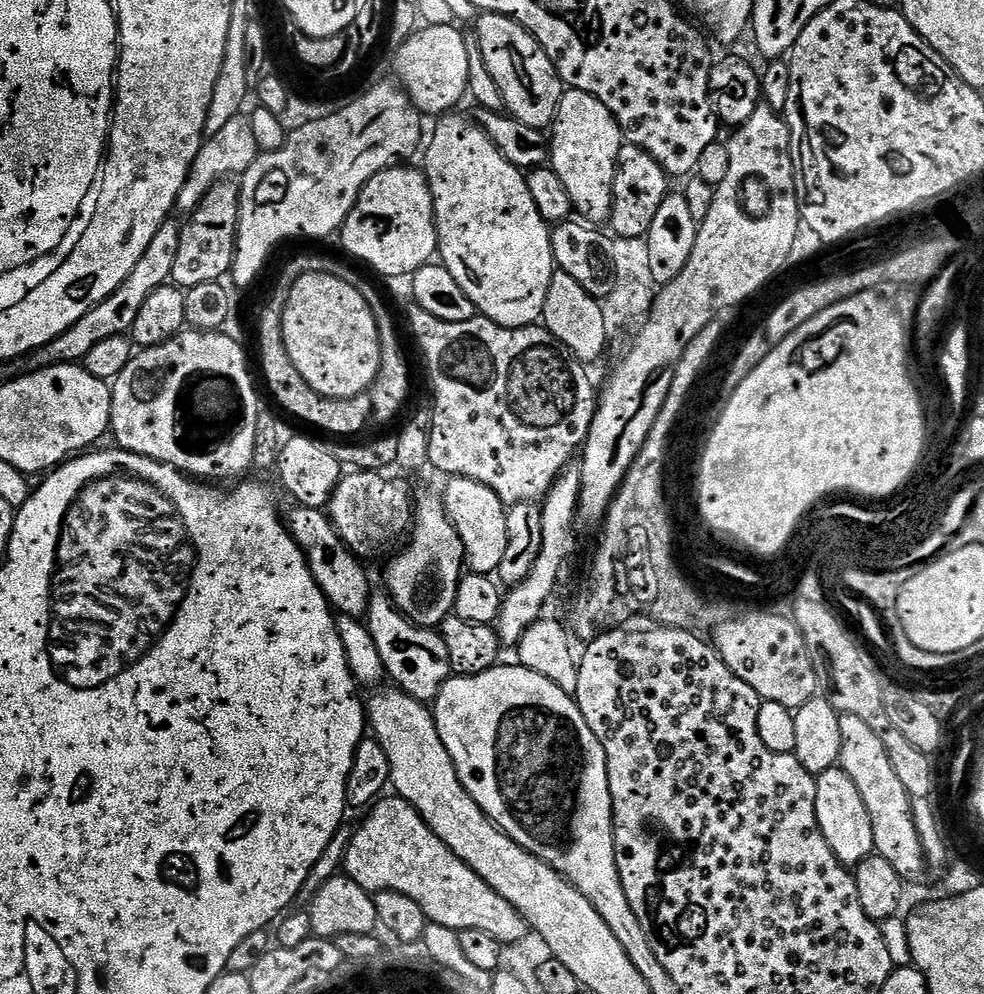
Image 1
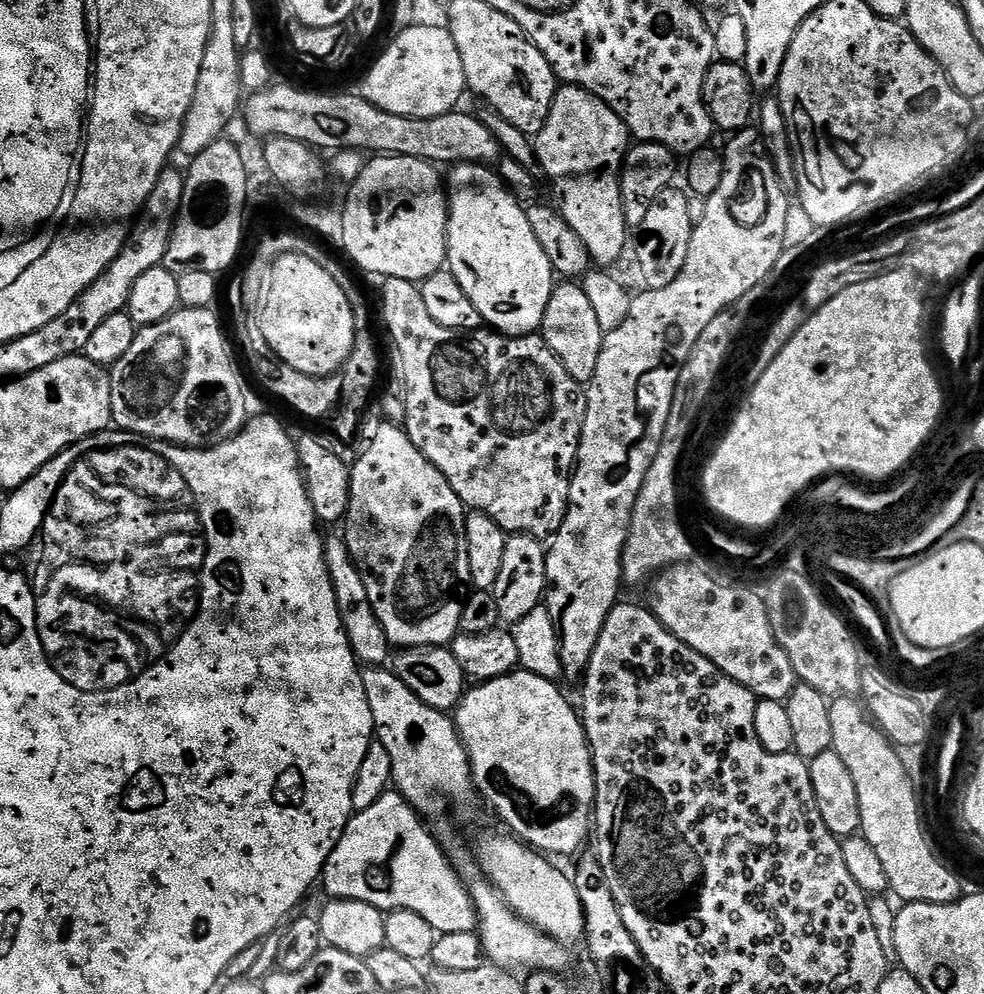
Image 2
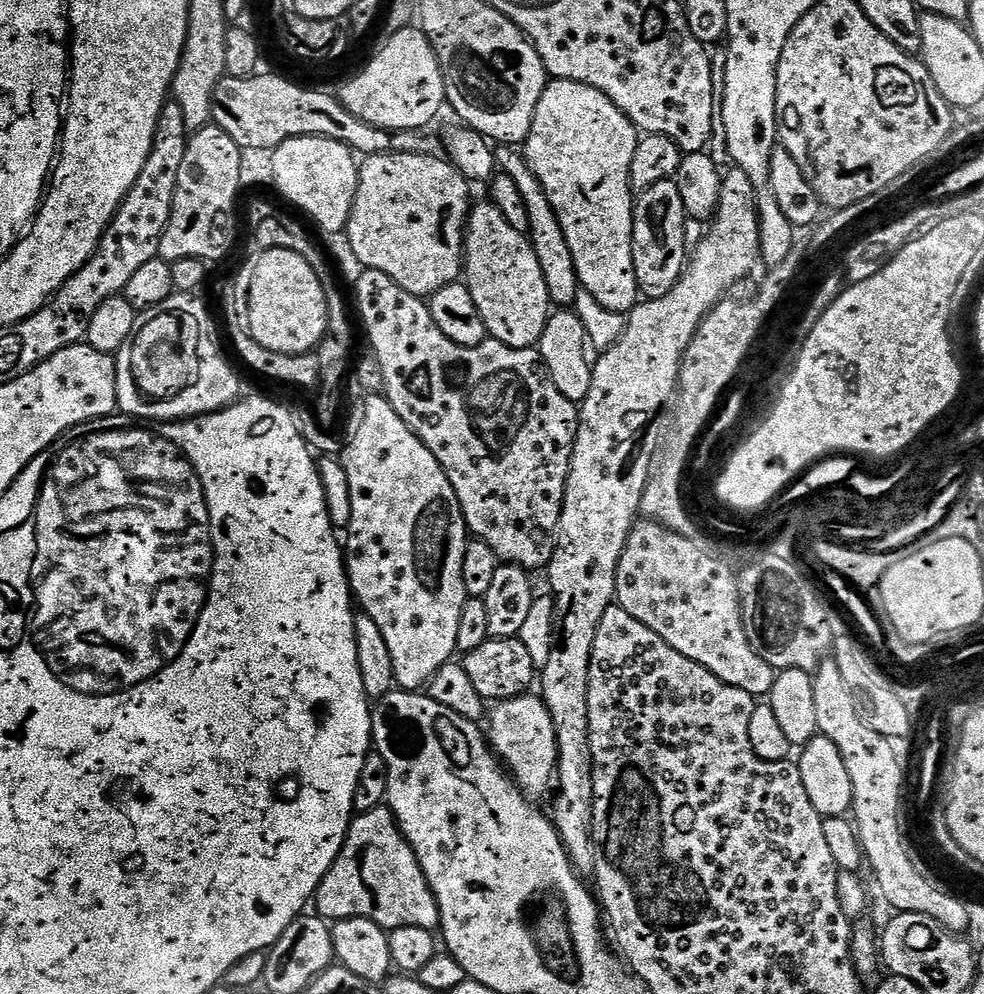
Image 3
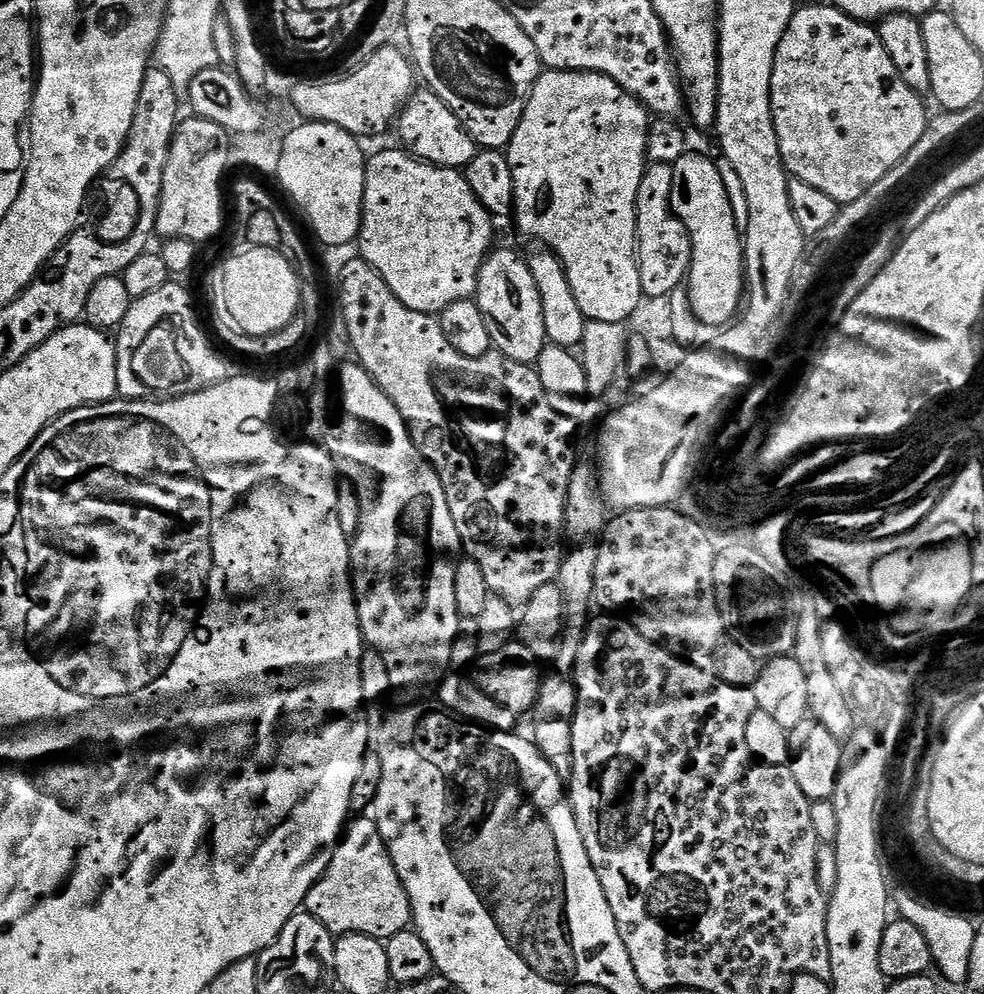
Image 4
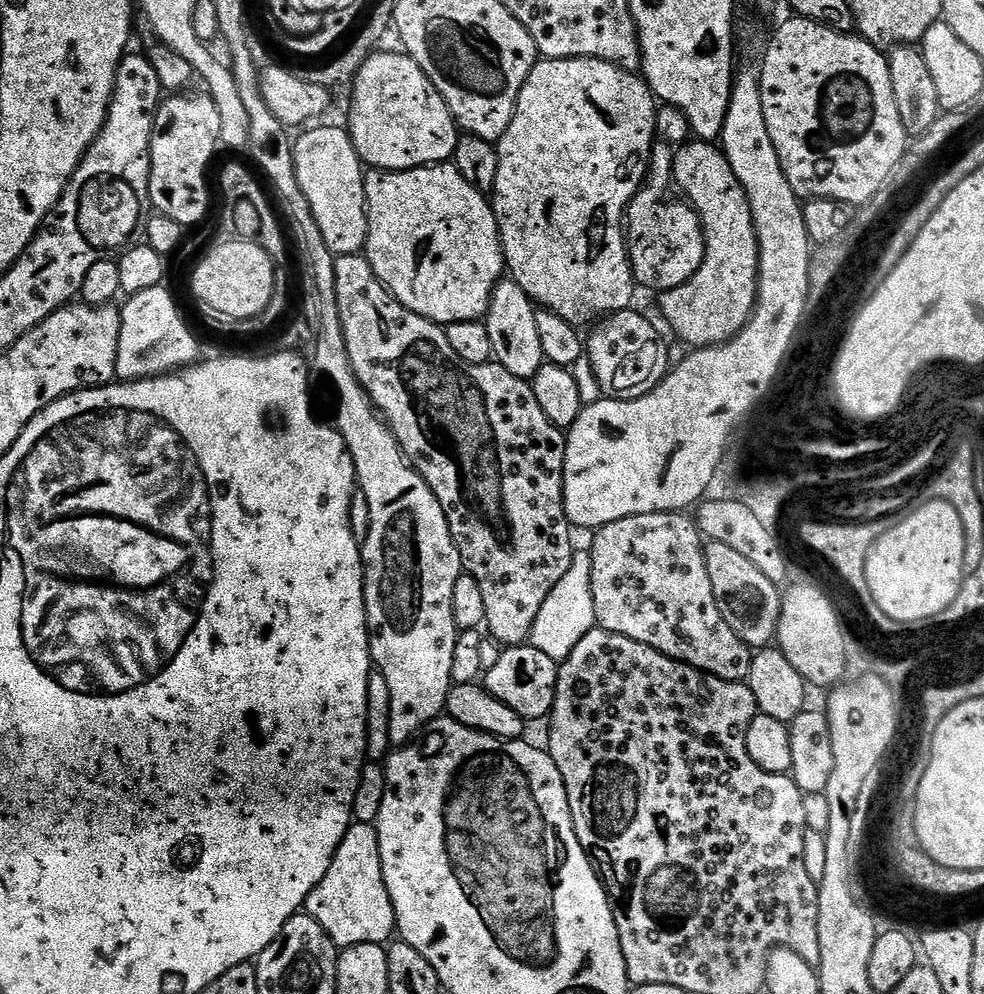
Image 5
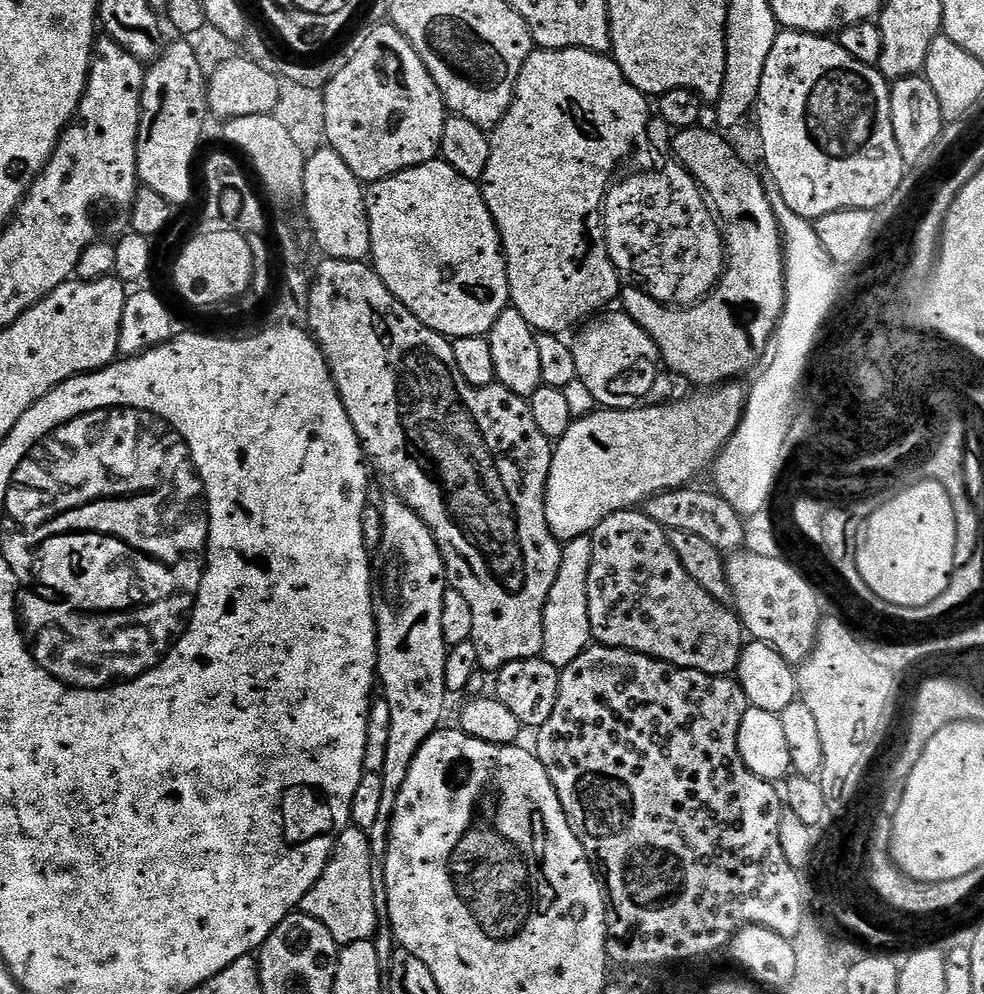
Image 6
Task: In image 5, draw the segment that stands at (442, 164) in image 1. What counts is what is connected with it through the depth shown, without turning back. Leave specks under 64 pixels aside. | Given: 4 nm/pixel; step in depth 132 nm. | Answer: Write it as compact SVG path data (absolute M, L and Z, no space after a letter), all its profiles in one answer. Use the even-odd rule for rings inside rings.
M504 278L492 292L492 300L488 303L486 323L490 330L490 343L494 346L495 363L500 364L510 374L531 381L544 363L542 342L538 339L538 322L536 321L537 305L511 278Z

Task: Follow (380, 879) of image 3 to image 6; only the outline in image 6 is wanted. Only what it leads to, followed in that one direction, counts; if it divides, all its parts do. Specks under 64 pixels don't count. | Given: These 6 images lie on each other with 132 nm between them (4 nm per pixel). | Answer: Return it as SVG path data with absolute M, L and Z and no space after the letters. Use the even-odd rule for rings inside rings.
M346 827L336 837L336 845L332 847L332 857L329 858L322 874L316 879L314 886L310 886L307 894L300 899L299 911L305 912L310 918L314 918L314 922L322 922L322 926L326 926L326 930L330 930L330 938L334 938L337 946L372 940L378 927L378 921L376 921L376 892L372 883L374 883L374 877L367 831L363 828Z

